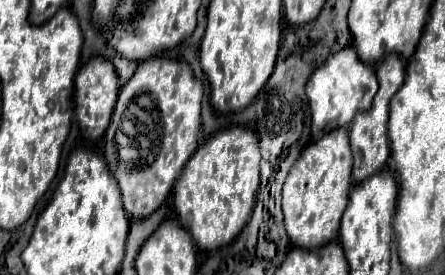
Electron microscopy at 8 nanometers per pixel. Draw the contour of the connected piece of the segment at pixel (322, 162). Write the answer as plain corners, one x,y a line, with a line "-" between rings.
347,128
327,132
301,152
283,186
285,230
293,246
315,250
337,240
339,220
345,210
345,202
349,202
351,164
353,156

